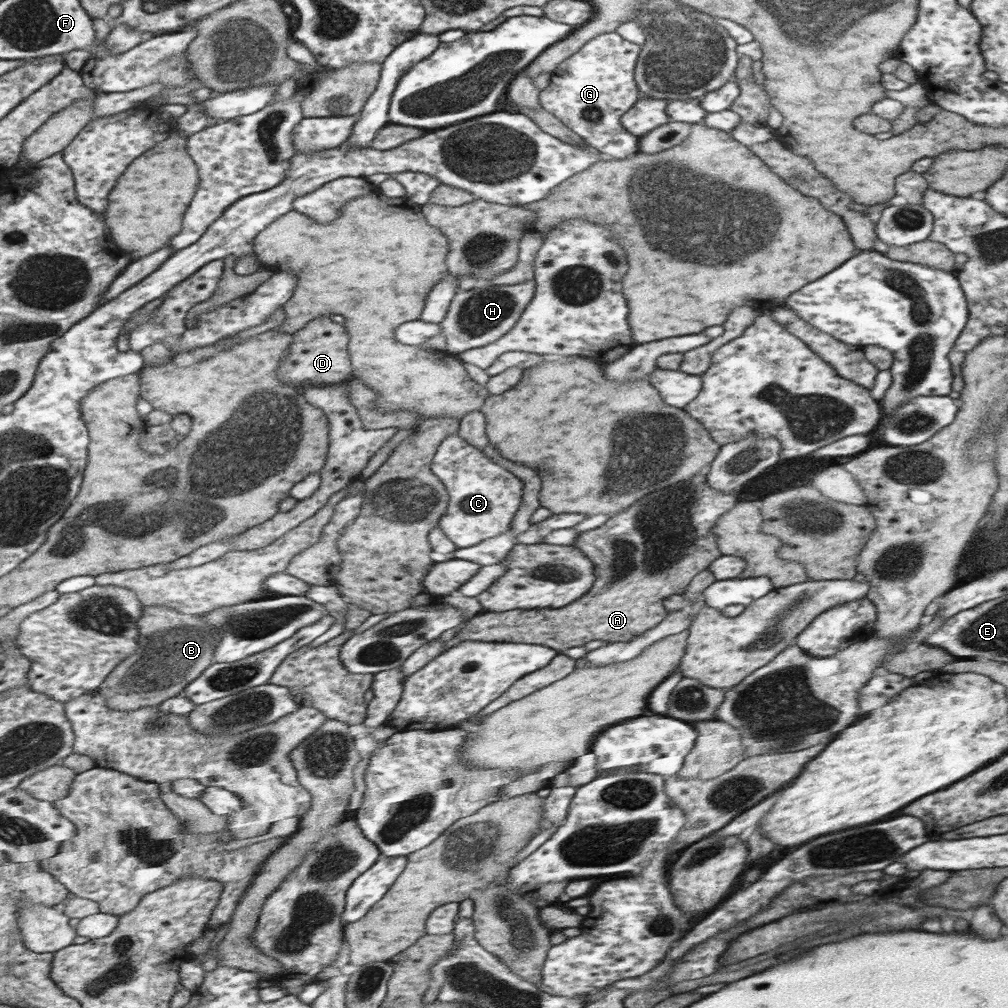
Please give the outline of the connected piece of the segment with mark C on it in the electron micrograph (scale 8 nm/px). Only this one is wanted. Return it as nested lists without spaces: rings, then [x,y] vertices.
[[[457,434],[448,436],[445,442],[442,442],[431,468],[449,492],[449,506],[441,516],[438,528],[457,548],[473,547],[484,540],[509,535],[514,515],[522,503],[524,482],[520,478],[491,461],[479,448]]]

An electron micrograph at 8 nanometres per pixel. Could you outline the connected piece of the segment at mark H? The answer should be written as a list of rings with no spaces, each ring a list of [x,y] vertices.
[[[532,279],[516,285],[478,285],[472,290],[458,291],[450,303],[444,320],[440,323],[446,337],[446,351],[450,354],[462,353],[496,342],[509,334],[521,320],[525,308],[532,302],[536,288],[536,281]]]

